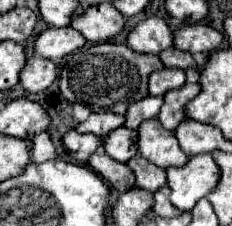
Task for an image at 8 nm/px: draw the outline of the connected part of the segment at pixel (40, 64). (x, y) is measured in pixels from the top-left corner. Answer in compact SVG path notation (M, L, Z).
M33 56L25 62L23 70L19 72L19 82L27 92L43 92L47 86L53 84L57 76L57 68L51 60L45 60L41 56Z

